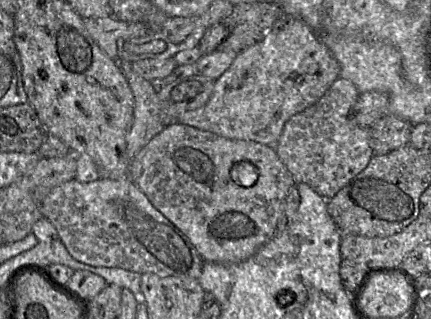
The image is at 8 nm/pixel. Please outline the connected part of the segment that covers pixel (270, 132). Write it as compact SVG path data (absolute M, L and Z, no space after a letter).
M283 14L265 33L260 41L247 47L237 54L236 58L230 64L229 68L227 68L224 73L215 80L212 95L207 103L203 107L196 110L184 111L180 116L178 116L176 122L180 122L182 124L186 124L200 130L212 132L228 139L251 140L274 147L280 138L285 123L295 114L305 110L309 106L316 103L333 84L333 82L339 77L339 75L340 65L337 59L326 47L326 45L318 38L315 32L300 19Z

